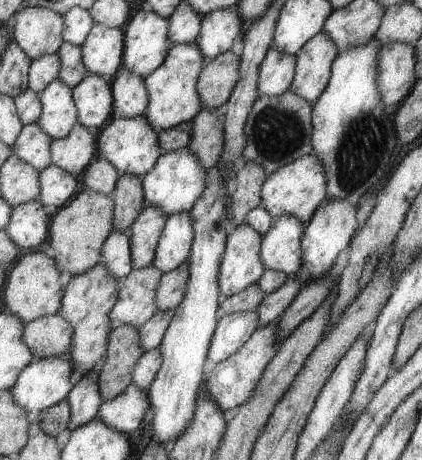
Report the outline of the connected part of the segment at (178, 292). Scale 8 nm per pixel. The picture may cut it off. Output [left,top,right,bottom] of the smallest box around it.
[156,262,190,312]

